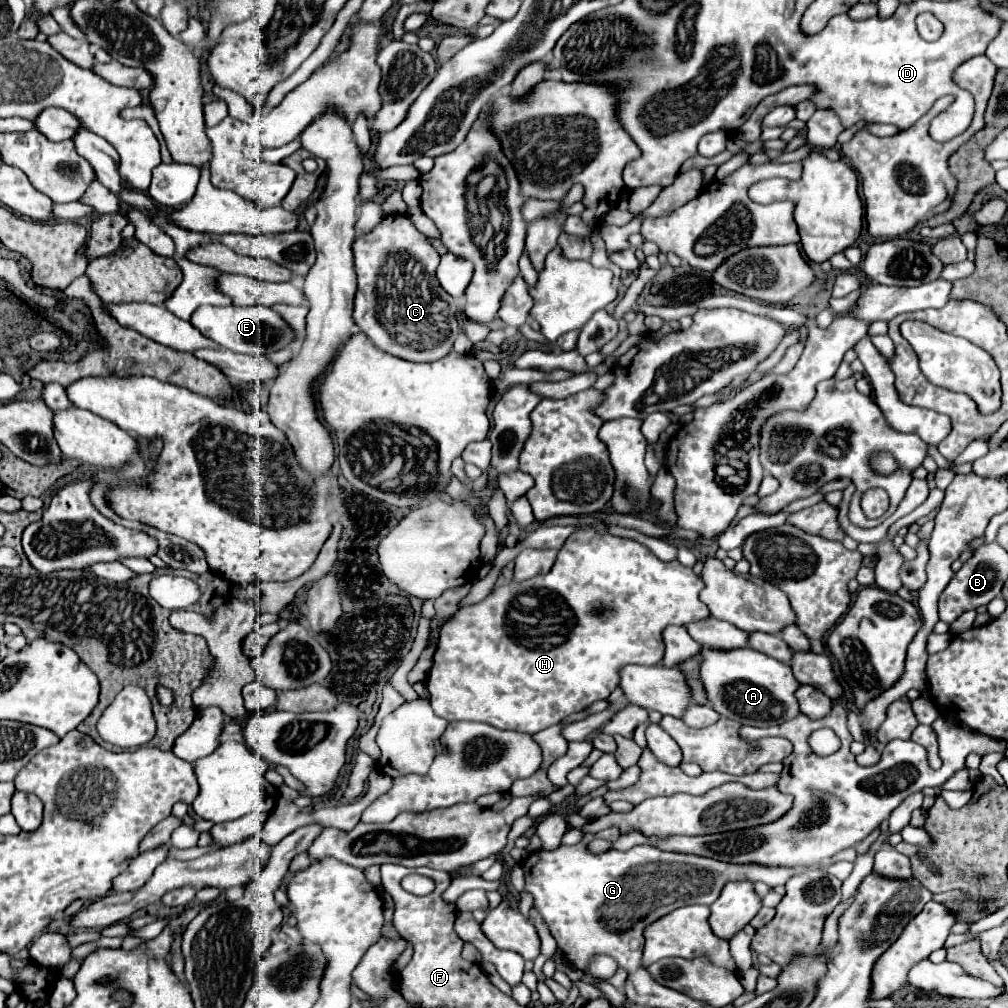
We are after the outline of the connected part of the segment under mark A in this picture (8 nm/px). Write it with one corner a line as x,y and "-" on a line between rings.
703,647
703,657
701,681
711,707
719,711
719,715
753,727
773,727
779,725
781,719
789,721
799,715
795,691
801,683
793,677
789,665
749,647
743,651
709,651
709,647

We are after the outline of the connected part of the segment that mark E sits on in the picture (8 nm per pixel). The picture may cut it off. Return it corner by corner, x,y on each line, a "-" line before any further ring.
253,305
253,307
199,307
195,315
191,317
191,323
203,331
209,339
215,339
223,349
235,351
235,353
247,353
247,355
269,355
273,351
279,351
283,347
289,347
295,341
295,331
283,321
279,313
275,313
271,307
265,305

